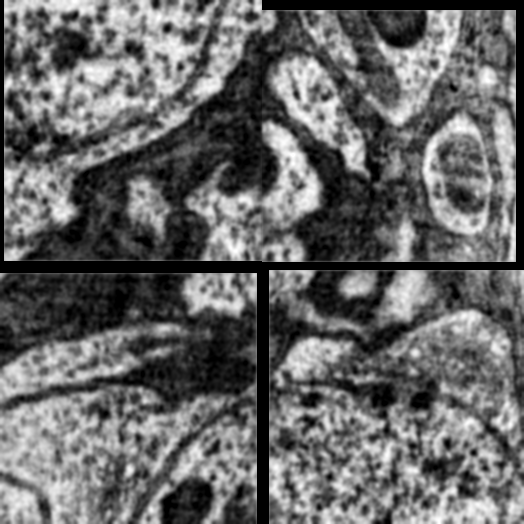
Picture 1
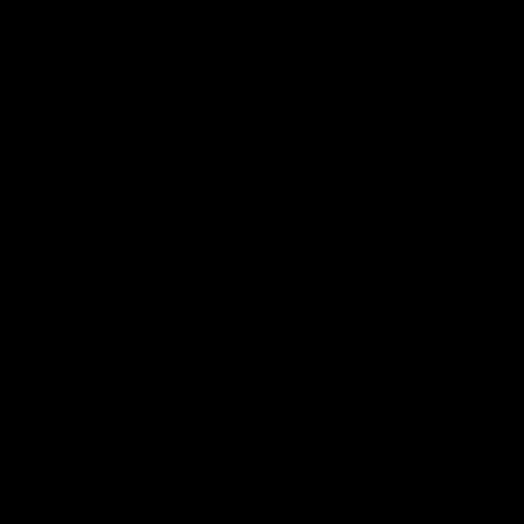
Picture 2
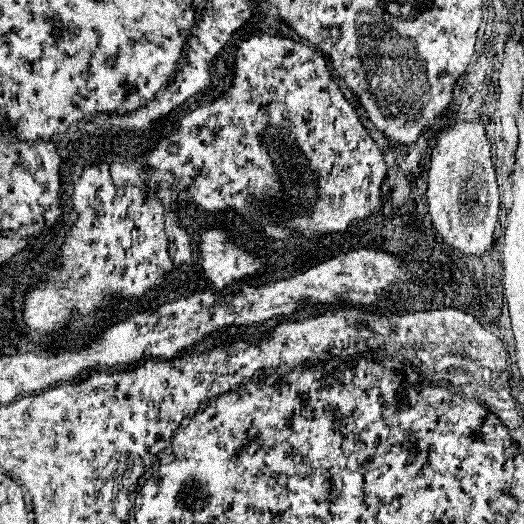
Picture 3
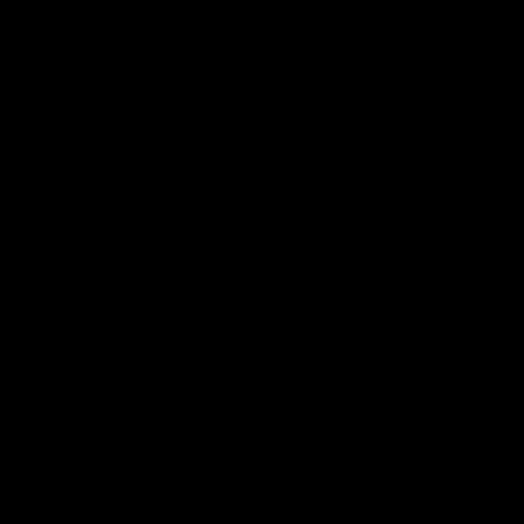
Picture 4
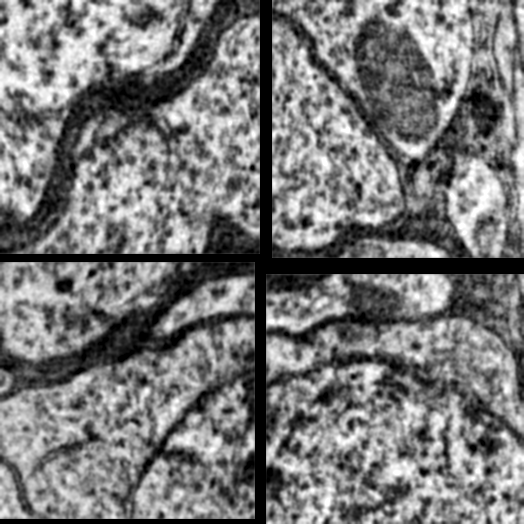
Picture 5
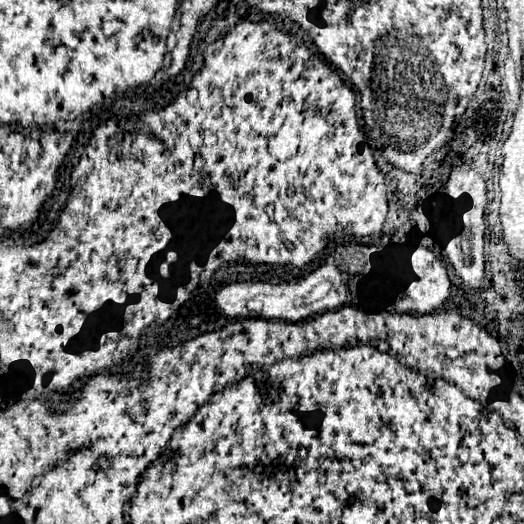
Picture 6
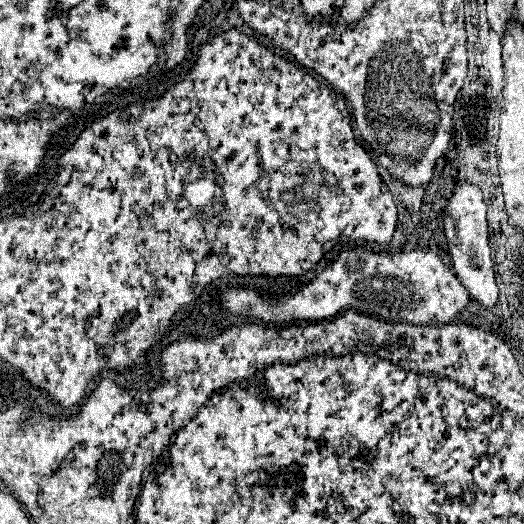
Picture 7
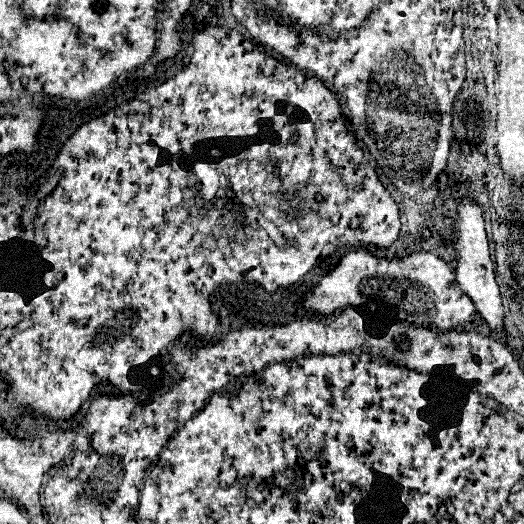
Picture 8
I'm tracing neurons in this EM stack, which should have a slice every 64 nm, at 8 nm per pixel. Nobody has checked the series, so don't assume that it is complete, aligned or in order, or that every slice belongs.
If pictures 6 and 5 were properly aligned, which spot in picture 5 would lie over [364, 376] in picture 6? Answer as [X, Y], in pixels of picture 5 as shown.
[368, 389]

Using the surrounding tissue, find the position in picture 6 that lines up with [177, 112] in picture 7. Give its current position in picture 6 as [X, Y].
[179, 114]

